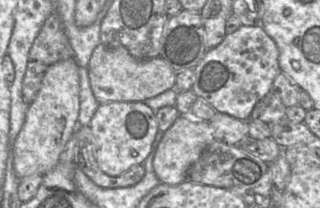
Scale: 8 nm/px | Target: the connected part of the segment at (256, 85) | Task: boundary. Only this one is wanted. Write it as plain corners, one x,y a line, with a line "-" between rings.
241,25
235,32
228,33
218,46
209,49
194,72
192,91
195,94
217,112
247,121
254,106
271,92
276,76
282,71
277,45
263,27

